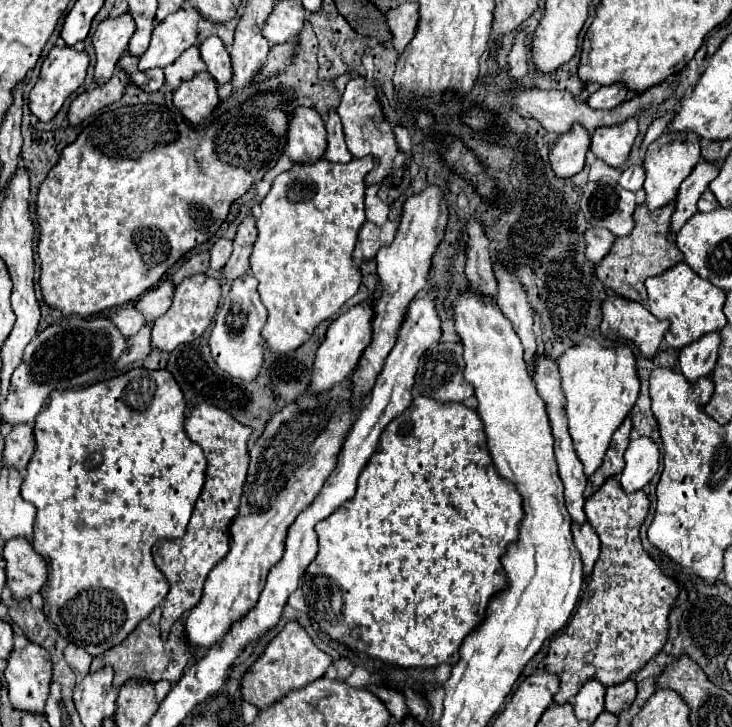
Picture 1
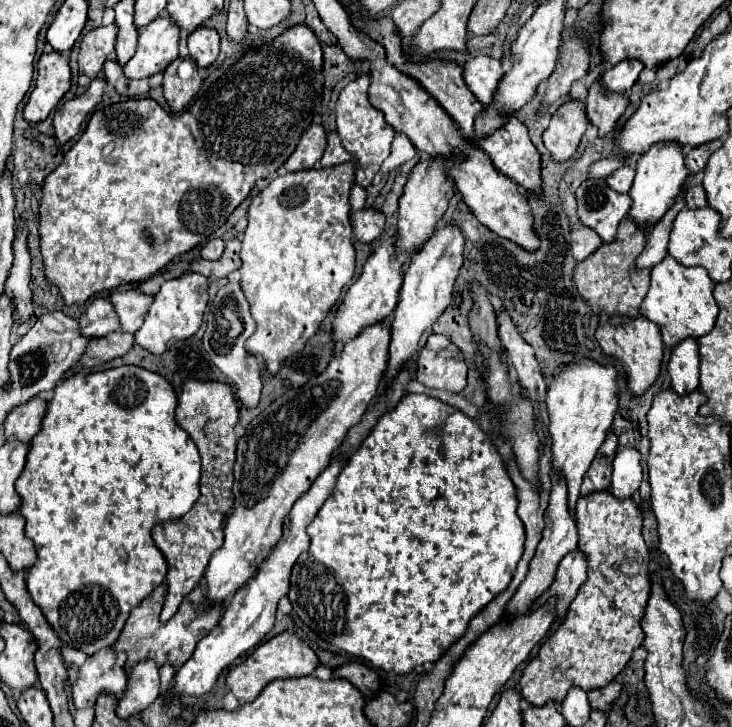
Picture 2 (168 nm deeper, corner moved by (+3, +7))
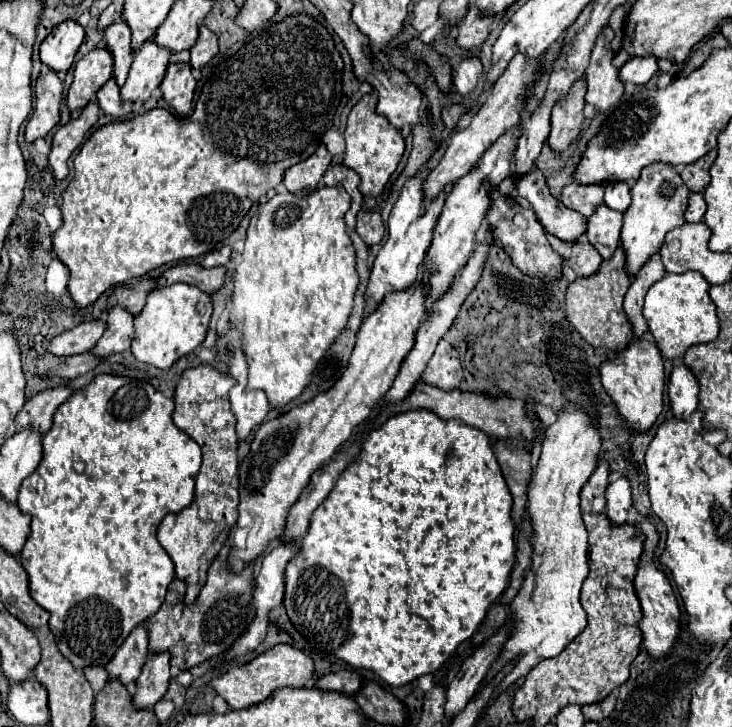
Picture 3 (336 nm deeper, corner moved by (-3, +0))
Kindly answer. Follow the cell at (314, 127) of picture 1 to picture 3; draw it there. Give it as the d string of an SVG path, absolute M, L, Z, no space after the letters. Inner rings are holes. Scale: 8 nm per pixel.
M320 144L318 150L310 158L306 158L304 162L286 170L284 186L296 196L316 190L320 178L324 176L326 168L330 166L330 160L332 160L332 154L326 150L324 144Z

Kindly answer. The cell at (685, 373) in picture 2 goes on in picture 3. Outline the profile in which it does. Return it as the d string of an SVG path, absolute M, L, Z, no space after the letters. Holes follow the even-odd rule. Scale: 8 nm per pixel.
M684 364L676 366L670 376L668 398L672 414L678 420L686 420L698 408L698 382Z

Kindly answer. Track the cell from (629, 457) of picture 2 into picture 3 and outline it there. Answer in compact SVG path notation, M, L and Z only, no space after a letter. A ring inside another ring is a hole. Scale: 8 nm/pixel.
M622 476L606 488L606 514L612 526L622 526L628 520L628 510L632 508L630 482Z

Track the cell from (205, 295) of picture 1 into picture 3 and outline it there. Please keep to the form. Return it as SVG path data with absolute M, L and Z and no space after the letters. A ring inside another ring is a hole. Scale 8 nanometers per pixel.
M172 284L150 292L146 306L134 318L134 340L130 352L138 362L152 364L156 368L170 368L178 358L192 352L206 338L208 322L212 316L210 296L190 284Z

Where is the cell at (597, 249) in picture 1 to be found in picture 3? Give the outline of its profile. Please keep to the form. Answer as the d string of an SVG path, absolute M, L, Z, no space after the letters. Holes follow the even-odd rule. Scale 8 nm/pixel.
M578 242L572 246L572 256L568 260L568 266L576 272L578 278L588 278L596 274L600 262L602 262L600 254L588 242Z

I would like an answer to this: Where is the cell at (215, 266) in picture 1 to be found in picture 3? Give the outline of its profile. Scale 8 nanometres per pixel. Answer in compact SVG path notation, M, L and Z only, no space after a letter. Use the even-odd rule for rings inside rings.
M224 246L224 248L220 248L220 250L214 250L214 252L210 252L210 254L206 254L204 256L204 260L200 262L200 266L204 266L204 268L214 268L214 266L224 266L226 262L228 262L228 258L230 258L230 248L228 246Z

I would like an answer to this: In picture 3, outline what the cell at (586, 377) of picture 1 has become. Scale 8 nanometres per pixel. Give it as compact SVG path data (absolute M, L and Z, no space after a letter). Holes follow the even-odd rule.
M572 404L558 416L558 420L552 426L546 428L546 434L542 440L542 454L534 468L532 480L528 484L526 510L528 510L528 518L532 524L532 538L530 538L532 566L530 566L530 572L526 574L526 580L524 580L518 596L510 602L510 610L512 610L510 624L514 626L510 632L510 640L506 640L506 644L502 644L502 656L498 656L498 660L494 660L490 672L482 680L482 684L488 684L490 680L496 678L496 674L504 668L504 664L514 662L514 668L500 680L496 694L500 694L508 686L512 686L518 678L524 678L538 662L558 656L586 628L586 612L582 610L582 604L580 604L580 588L588 576L588 534L584 528L582 514L580 514L580 490L588 482L590 474L596 468L598 450L600 450L600 434L596 430L596 426L588 420L586 412L578 410Z

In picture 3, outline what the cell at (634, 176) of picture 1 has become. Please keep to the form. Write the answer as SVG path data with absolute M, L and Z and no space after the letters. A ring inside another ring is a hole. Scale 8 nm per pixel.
M606 184L606 192L604 192L604 204L612 210L618 212L626 212L626 208L630 206L630 188L628 184Z

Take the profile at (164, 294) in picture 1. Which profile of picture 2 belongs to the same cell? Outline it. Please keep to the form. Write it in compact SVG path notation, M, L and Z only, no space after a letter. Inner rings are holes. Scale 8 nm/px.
M124 287L112 293L112 305L120 317L120 331L136 333L144 323L148 305L152 305L152 295L140 293L134 287Z

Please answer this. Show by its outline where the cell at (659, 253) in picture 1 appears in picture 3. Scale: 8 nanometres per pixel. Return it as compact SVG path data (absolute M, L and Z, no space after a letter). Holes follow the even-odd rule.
M618 248L610 260L600 264L600 270L588 278L576 278L566 292L566 320L574 326L582 338L594 348L606 348L608 352L622 352L634 338L632 326L622 310L624 294L630 286L630 276L624 272L624 250Z

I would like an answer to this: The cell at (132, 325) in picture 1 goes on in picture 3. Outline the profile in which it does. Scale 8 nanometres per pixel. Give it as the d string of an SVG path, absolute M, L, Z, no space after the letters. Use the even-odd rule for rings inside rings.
M102 320L82 322L50 340L48 352L54 356L74 356L94 348L98 338L104 334L106 324Z

